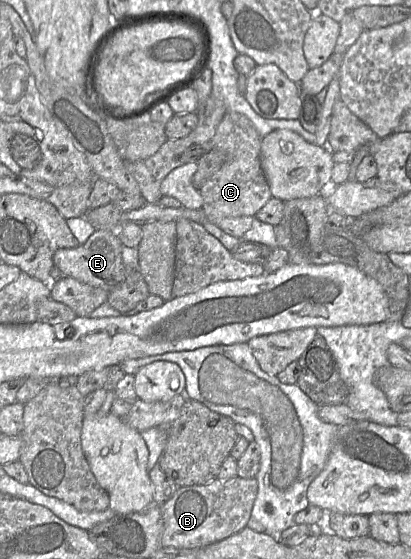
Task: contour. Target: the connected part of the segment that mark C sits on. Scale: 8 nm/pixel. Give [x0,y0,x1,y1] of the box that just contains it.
[199,111,272,223]

